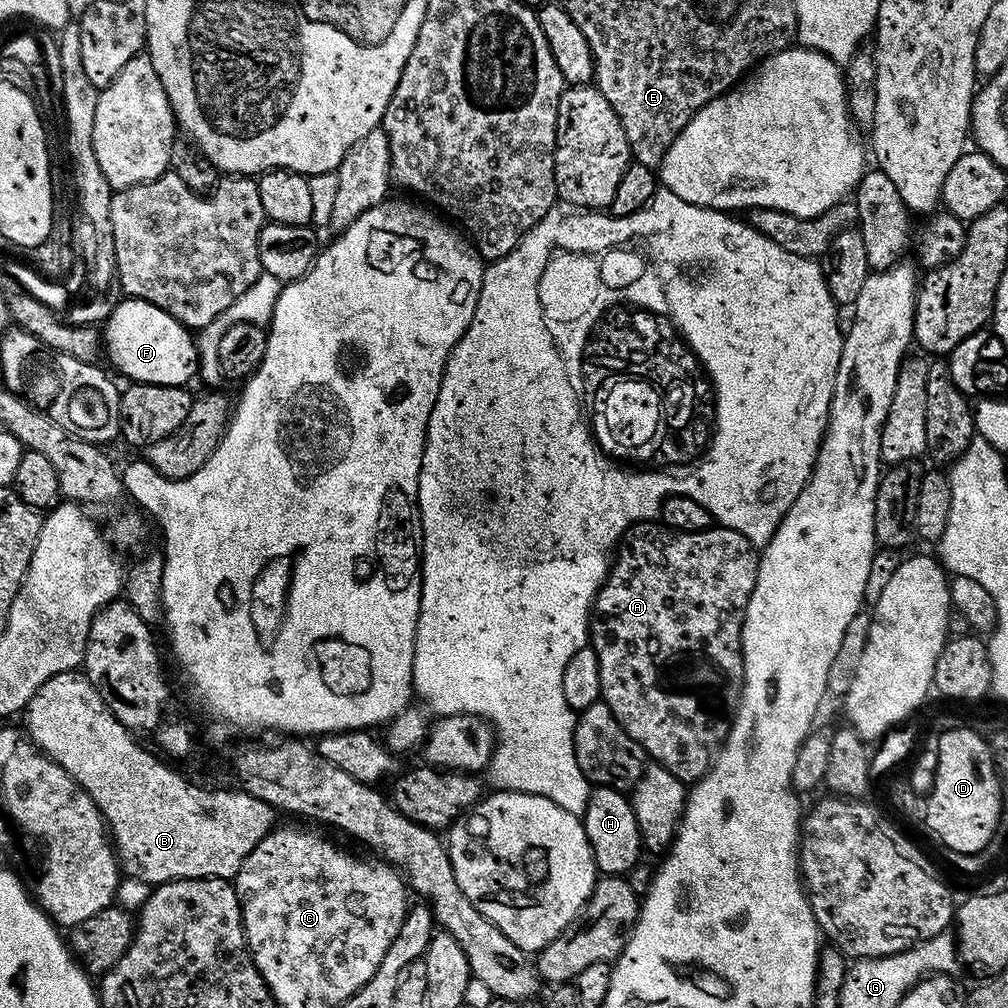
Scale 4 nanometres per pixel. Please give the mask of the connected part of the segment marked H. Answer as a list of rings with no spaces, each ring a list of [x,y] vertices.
[[[593,787],[588,793],[586,810],[582,814],[584,833],[590,842],[597,869],[610,876],[624,876],[642,857],[638,822],[634,818],[632,801],[617,788]]]

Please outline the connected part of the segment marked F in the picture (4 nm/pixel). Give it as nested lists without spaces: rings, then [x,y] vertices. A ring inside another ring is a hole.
[[[124,298],[113,303],[111,312],[103,321],[102,348],[108,351],[108,360],[124,376],[129,376],[129,381],[138,384],[178,384],[187,385],[191,376],[198,372],[198,357],[196,354],[196,342],[193,333],[184,325],[178,323],[173,316],[166,314],[158,306],[154,306],[145,300],[133,300]]]

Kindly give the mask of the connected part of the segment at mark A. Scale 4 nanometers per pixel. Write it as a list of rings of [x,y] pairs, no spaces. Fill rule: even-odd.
[[[641,522],[633,524],[623,533],[614,552],[614,563],[609,567],[604,583],[596,592],[592,615],[588,621],[588,638],[594,654],[598,654],[598,670],[602,674],[603,703],[614,710],[614,718],[642,746],[645,757],[655,763],[666,766],[674,778],[685,782],[702,779],[712,767],[712,761],[720,745],[728,737],[736,707],[740,704],[740,694],[744,687],[744,659],[740,649],[740,635],[744,625],[744,611],[750,602],[750,594],[756,585],[756,575],[760,569],[757,549],[742,534],[732,528],[713,526],[701,532],[683,532],[674,530],[659,522]]]

